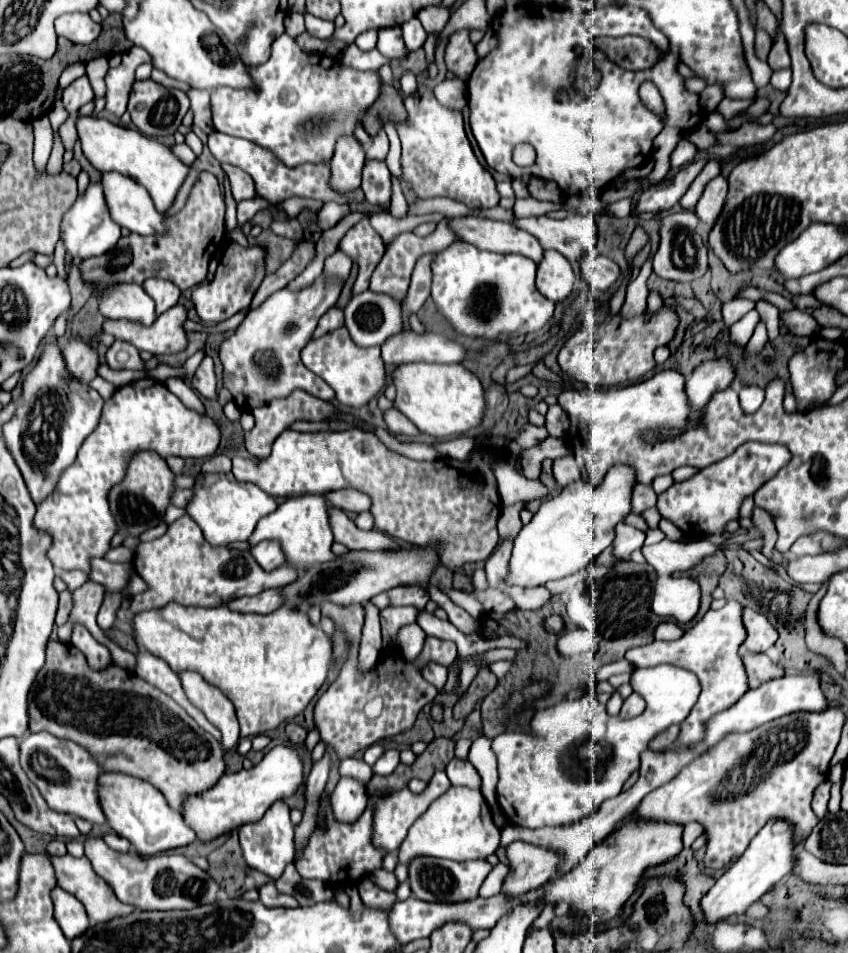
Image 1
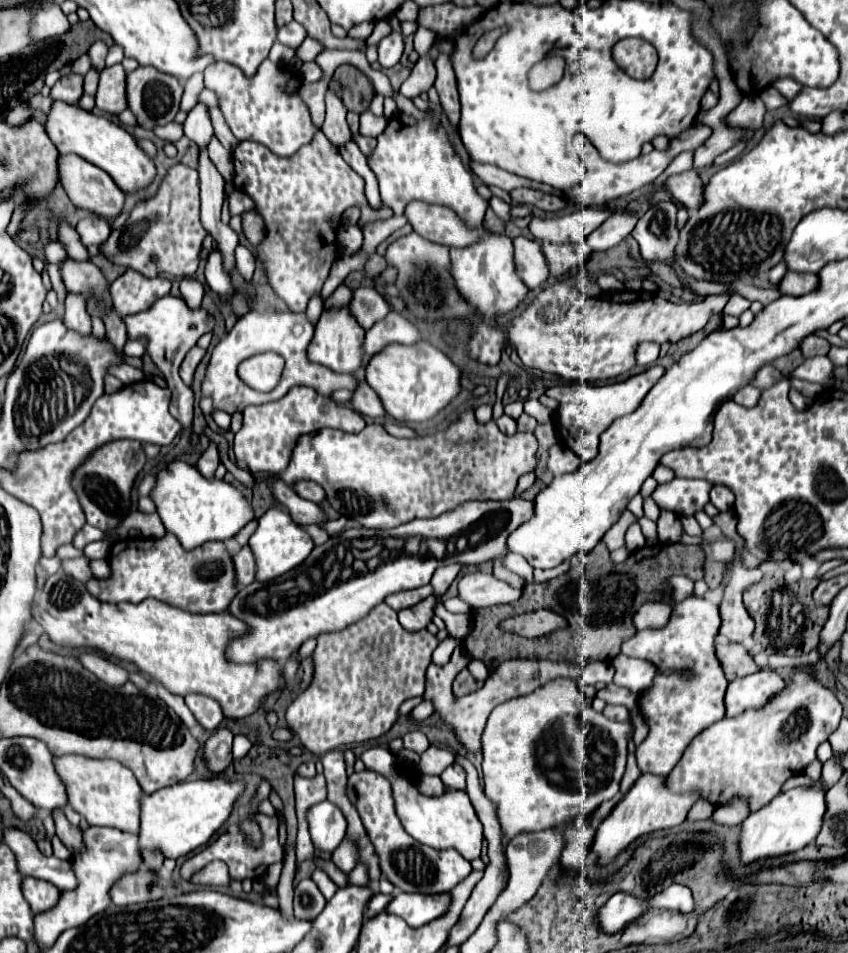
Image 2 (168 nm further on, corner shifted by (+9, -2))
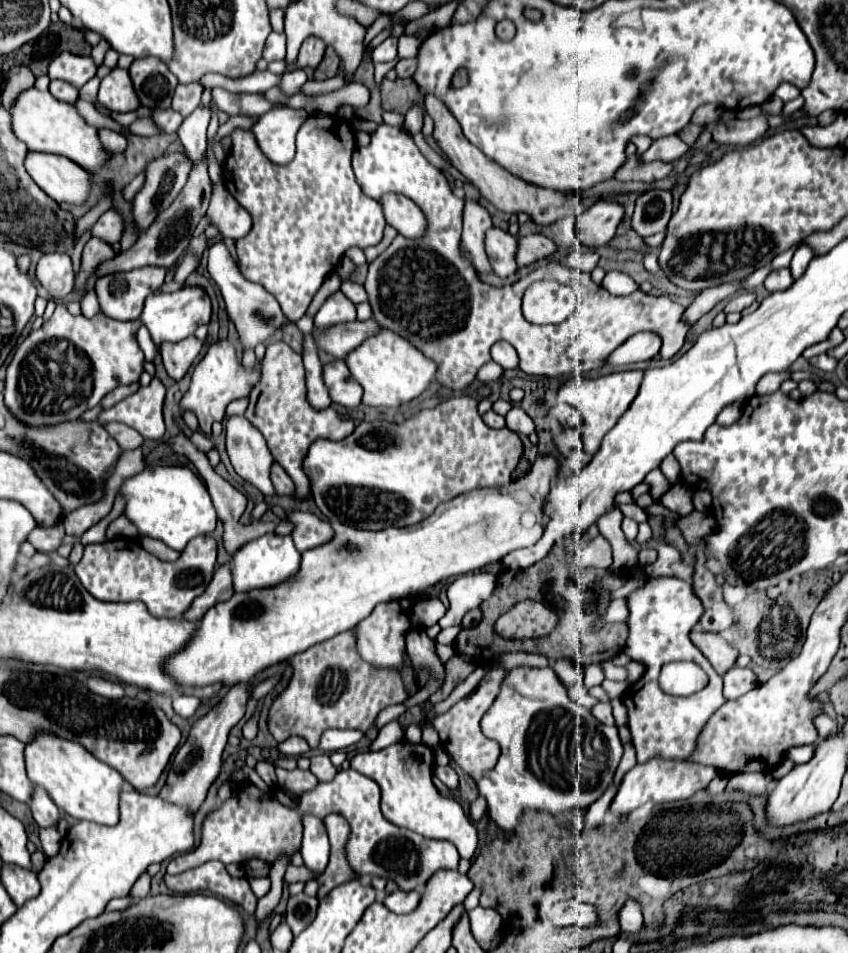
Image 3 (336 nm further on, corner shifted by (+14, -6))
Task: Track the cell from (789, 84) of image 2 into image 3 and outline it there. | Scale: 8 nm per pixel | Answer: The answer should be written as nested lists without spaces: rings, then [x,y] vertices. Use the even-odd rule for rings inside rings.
[[[782,83],[778,89],[776,89],[776,93],[774,93],[776,97],[780,97],[784,103],[786,101],[792,101],[792,99],[796,99],[798,95],[800,95],[800,89],[796,87],[796,85],[792,85],[792,83]]]

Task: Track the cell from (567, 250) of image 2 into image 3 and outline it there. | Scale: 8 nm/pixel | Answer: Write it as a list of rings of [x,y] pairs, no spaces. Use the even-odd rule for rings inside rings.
[[[526,235],[518,239],[518,253],[516,253],[518,265],[528,267],[540,259],[550,257],[556,251],[558,251],[558,245],[552,243],[552,239],[548,239],[546,235]]]

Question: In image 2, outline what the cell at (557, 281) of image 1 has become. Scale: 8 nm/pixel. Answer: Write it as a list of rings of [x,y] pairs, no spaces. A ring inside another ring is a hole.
[[[527,237],[513,239],[513,255],[515,255],[515,269],[519,279],[529,287],[537,289],[549,277],[547,275],[547,261],[543,261],[541,245]]]

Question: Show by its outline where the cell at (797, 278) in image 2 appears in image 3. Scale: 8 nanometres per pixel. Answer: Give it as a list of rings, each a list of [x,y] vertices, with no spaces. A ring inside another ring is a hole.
[[[780,269],[780,271],[772,271],[766,281],[764,281],[764,287],[774,293],[774,291],[786,291],[790,289],[794,283],[794,277],[790,275],[790,269]]]

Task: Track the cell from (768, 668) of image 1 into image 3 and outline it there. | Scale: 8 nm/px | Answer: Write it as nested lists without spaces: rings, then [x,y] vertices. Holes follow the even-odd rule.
[[[692,631],[690,637],[694,645],[704,653],[704,657],[712,663],[718,675],[724,675],[724,671],[730,671],[736,665],[738,651],[722,635]]]

